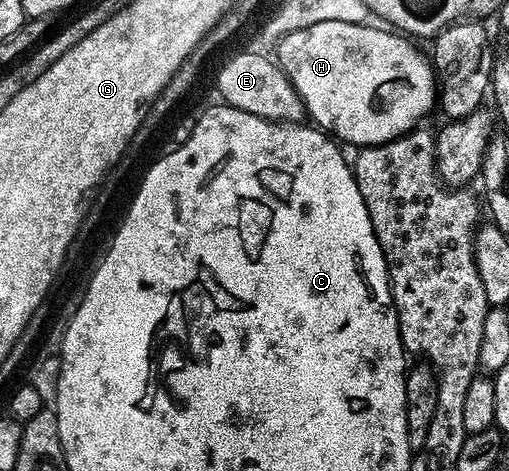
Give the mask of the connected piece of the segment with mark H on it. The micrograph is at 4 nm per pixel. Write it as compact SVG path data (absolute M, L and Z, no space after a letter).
M320 21L310 28L290 31L276 44L276 62L305 103L308 118L334 140L350 143L353 149L383 145L406 135L432 107L434 110L439 99L439 80L426 52L424 55L416 42L396 30L369 26L368 22Z

